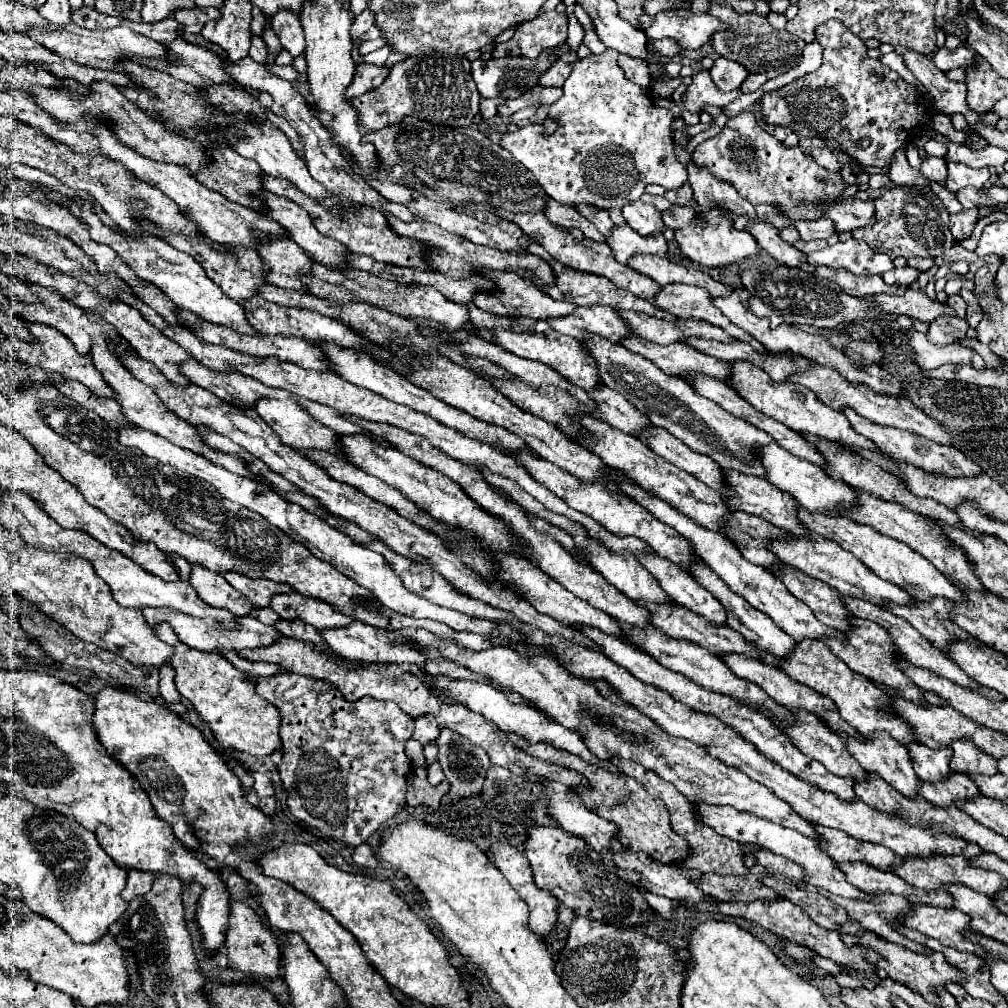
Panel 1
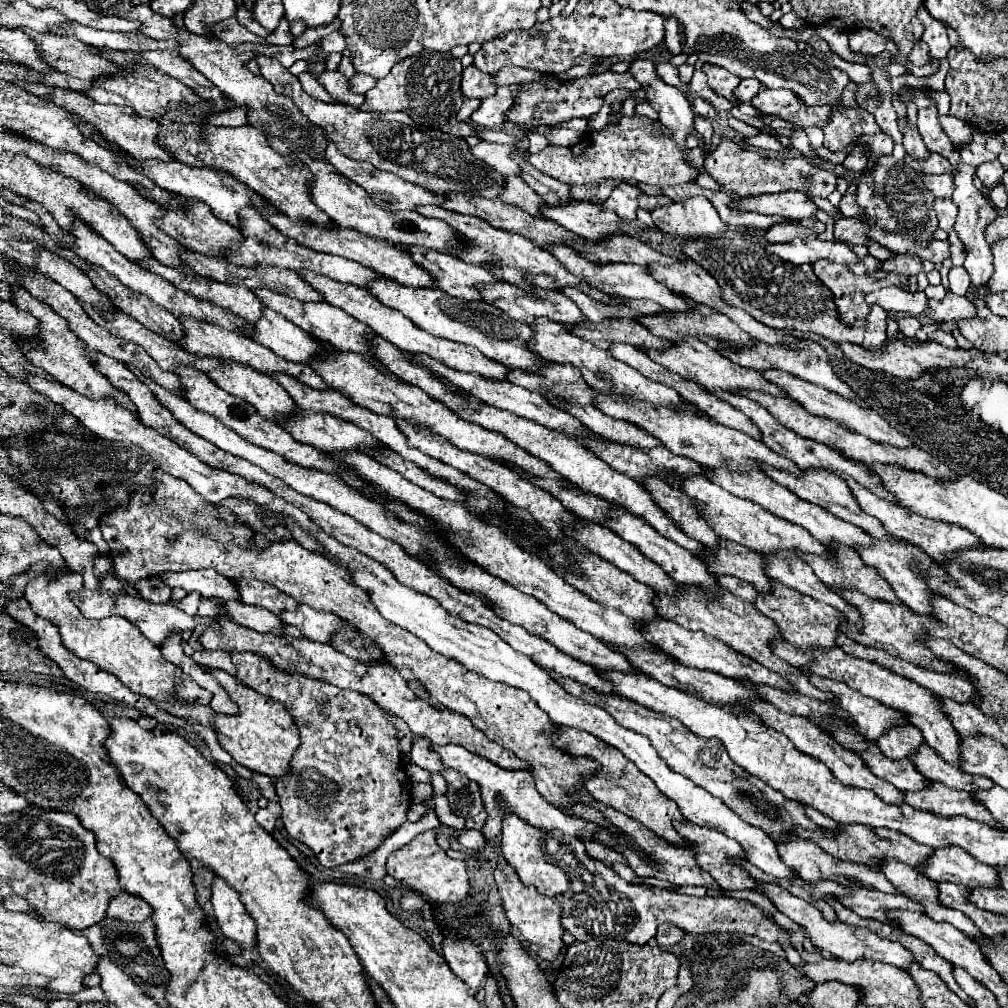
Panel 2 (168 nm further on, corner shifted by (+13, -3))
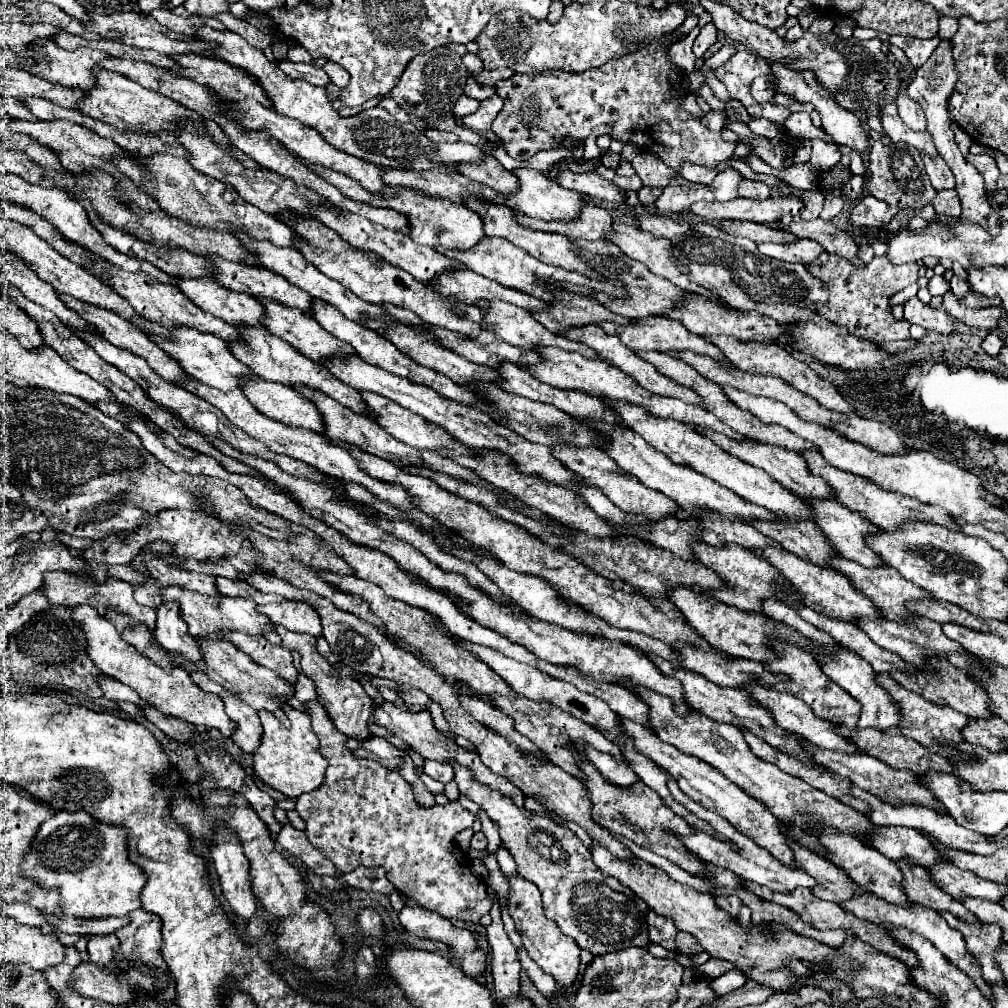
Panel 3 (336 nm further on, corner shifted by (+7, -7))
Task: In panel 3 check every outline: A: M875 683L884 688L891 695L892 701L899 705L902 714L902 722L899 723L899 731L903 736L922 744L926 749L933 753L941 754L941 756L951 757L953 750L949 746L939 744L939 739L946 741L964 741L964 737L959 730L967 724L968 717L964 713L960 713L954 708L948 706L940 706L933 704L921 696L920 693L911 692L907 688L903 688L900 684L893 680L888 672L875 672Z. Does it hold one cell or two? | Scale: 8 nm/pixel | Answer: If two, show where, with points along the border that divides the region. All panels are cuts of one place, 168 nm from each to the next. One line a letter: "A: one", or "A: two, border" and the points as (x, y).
A: one

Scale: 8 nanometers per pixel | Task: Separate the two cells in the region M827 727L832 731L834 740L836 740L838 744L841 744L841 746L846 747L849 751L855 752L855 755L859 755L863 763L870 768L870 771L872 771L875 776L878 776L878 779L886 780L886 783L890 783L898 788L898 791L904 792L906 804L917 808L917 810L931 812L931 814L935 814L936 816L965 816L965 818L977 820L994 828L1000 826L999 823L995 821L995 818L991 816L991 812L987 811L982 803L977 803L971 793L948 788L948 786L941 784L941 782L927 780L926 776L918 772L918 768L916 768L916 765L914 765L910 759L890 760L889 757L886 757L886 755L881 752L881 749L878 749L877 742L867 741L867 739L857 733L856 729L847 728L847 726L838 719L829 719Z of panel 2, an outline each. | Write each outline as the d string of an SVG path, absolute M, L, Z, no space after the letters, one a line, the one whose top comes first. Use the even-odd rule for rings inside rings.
M829 719L827 727L838 744L859 755L878 779L886 780L886 783L892 784L898 791L918 792L933 784L933 781L927 780L926 776L918 772L918 768L910 759L890 760L878 749L877 742L867 741L856 729L847 728L840 720Z
M933 782L927 789L918 792L906 792L905 803L936 816L965 816L994 828L1000 826L991 812L982 803L977 803L971 793L948 788L941 782Z

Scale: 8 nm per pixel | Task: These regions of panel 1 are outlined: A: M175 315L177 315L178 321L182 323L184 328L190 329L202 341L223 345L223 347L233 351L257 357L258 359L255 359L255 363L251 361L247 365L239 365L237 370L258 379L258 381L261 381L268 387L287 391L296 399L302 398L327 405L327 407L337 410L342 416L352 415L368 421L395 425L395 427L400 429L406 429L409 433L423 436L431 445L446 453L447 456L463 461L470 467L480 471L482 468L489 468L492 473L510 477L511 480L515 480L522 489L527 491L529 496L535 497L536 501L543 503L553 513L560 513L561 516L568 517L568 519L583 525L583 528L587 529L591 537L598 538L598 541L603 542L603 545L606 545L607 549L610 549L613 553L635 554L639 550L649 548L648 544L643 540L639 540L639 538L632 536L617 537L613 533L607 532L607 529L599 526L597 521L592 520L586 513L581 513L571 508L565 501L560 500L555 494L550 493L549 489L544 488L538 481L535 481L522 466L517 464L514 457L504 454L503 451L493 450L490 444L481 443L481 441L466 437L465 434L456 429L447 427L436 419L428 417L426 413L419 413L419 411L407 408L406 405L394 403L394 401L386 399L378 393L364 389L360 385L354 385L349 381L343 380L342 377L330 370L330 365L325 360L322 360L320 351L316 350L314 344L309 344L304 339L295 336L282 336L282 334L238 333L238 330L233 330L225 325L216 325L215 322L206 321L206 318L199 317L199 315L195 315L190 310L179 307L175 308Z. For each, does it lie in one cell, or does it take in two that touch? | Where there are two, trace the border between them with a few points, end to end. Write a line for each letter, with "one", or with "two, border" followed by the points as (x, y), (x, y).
A: two, border (258, 358), (260, 356), (273, 355), (295, 361), (304, 368), (329, 370)

